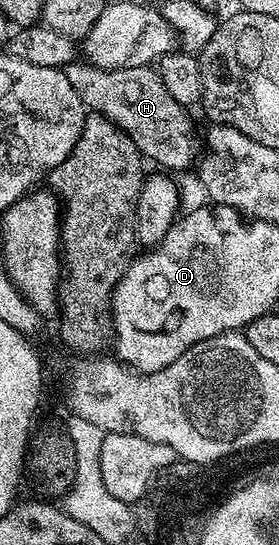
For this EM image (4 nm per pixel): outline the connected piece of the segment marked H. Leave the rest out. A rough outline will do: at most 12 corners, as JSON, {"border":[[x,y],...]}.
{"border":[[66,65],[147,161],[193,169],[200,136],[150,66]]}

